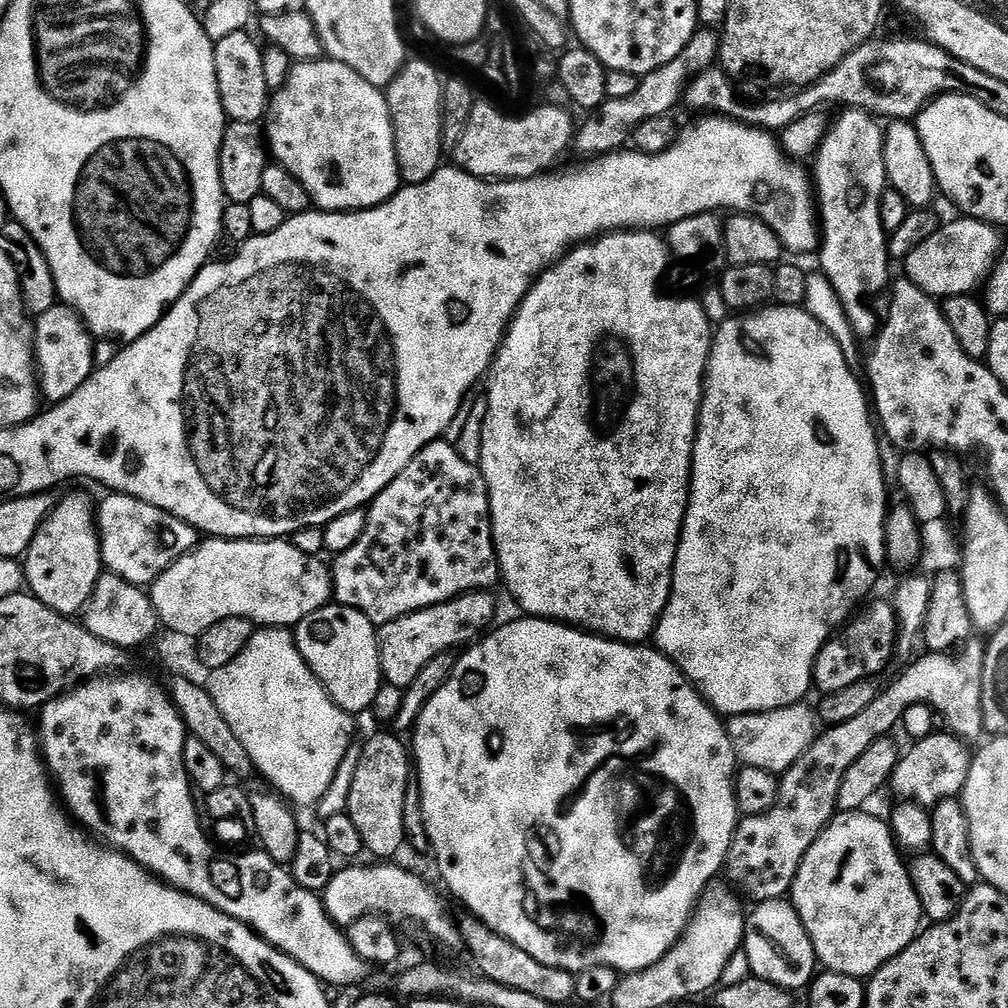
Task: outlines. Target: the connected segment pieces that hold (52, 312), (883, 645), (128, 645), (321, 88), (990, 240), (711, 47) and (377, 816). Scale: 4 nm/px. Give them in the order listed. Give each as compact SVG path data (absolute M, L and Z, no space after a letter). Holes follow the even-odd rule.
M67 306L46 310L46 314L35 317L36 344L34 340L34 363L38 369L38 388L48 402L65 400L86 382L94 370L92 345L94 337L84 321Z
M887 599L875 600L857 611L832 639L824 643L816 659L816 669L812 672L815 687L820 687L821 693L831 694L859 680L875 677L875 672L880 671L891 658L892 646L898 637L896 612Z
M105 571L98 578L94 594L82 613L82 623L90 634L102 638L102 642L129 650L142 647L153 635L152 640L161 627L151 595L141 585L126 582L110 571Z
M331 58L306 60L293 67L287 83L271 97L266 113L266 144L271 159L290 170L306 186L313 205L325 212L376 208L402 187L387 95L350 66Z
M959 218L949 224L941 223L918 250L902 262L903 275L916 284L927 296L967 296L975 293L991 276L1002 252L1000 236L995 227L982 220ZM980 284L980 285L979 285Z
M698 30L690 38L690 42L666 66L662 66L658 71L651 72L641 79L638 90L630 94L630 98L614 98L605 100L595 113L593 120L588 120L584 125L579 125L574 136L575 151L585 152L588 158L607 156L609 153L621 151L631 141L632 135L650 118L667 116L673 110L676 100L681 99L686 85L701 72L713 67L717 63L720 54L720 36L712 33L712 30Z
M372 736L364 744L360 752L360 761L352 772L352 785L348 788L348 808L346 814L358 826L358 834L362 834L365 849L376 858L396 858L400 847L405 847L404 807L406 806L406 790L410 783L410 752L396 736Z

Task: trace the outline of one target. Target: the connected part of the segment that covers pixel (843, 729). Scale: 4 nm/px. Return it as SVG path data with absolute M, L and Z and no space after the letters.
M971 644L959 654L924 654L889 688L885 687L876 700L862 710L862 714L850 718L850 722L825 727L817 735L798 762L779 777L780 796L775 806L760 816L745 816L737 823L726 861L727 883L737 893L748 895L752 902L779 900L791 893L802 858L810 846L814 846L832 817L837 815L842 774L846 774L862 754L866 754L875 740L885 739L891 733L888 731L901 723L905 710L910 706L930 705L933 713L944 719L943 727L964 742L985 735L982 710L984 648Z

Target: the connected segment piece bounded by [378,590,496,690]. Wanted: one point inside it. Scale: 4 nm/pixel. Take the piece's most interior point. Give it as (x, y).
(407, 645)

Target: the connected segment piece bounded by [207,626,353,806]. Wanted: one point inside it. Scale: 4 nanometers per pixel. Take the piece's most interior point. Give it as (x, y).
(297, 737)

